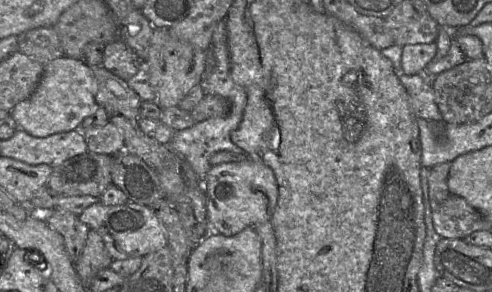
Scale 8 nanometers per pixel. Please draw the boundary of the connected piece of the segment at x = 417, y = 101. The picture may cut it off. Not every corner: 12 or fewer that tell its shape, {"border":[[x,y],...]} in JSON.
{"border":[[399,75],[417,117],[443,121],[429,81]]}

